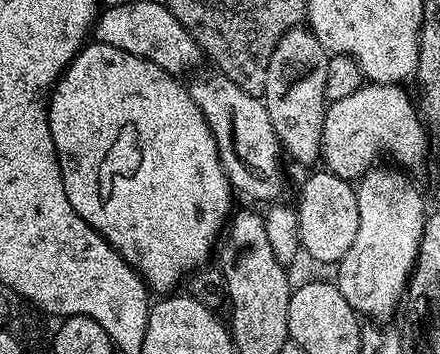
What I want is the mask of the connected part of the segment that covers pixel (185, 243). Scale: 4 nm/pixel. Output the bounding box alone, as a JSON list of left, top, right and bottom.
[49,40,235,296]

